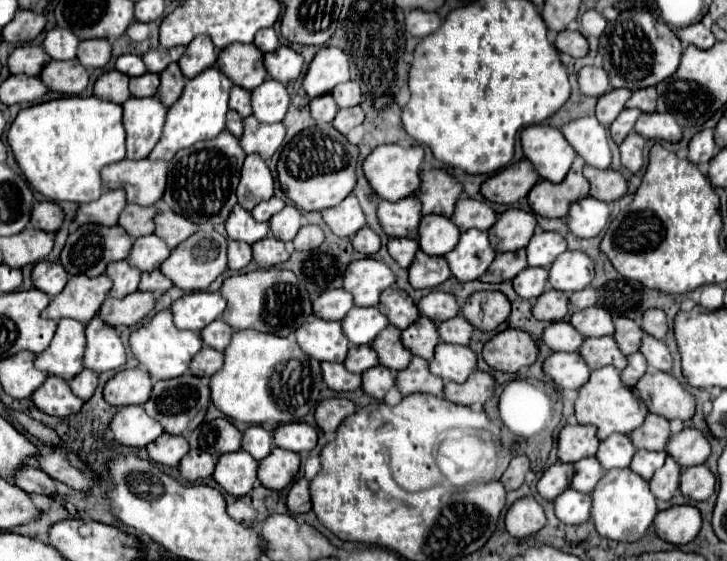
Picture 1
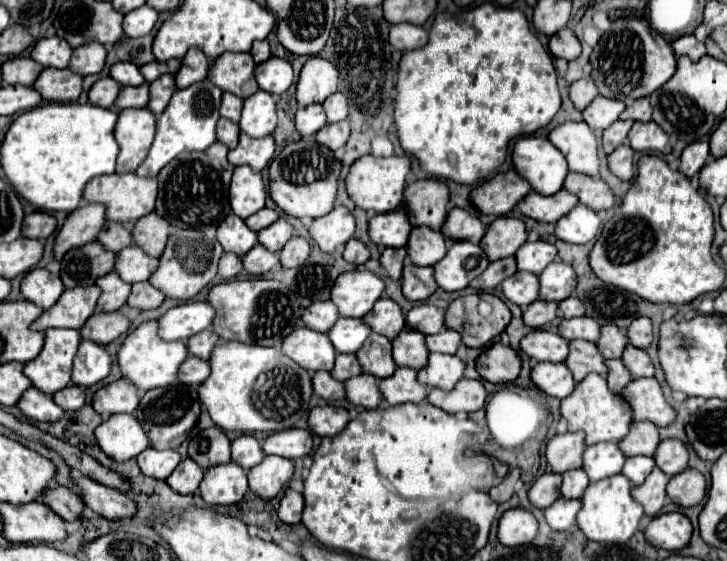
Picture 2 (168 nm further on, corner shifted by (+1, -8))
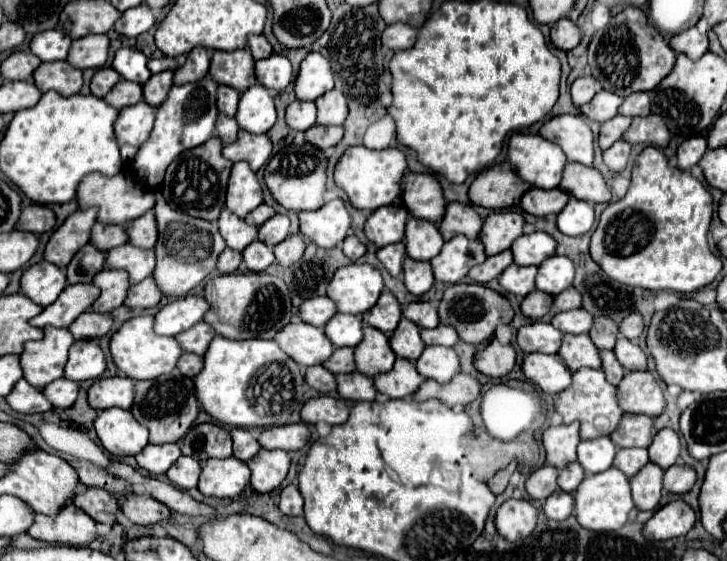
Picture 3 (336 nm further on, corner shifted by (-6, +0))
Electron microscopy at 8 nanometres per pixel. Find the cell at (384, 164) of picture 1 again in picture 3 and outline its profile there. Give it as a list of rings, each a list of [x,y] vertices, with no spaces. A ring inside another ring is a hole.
[[[363,145],[349,147],[335,167],[335,185],[339,185],[351,199],[353,207],[375,211],[383,205],[391,205],[401,195],[401,179],[407,169],[405,153],[401,149],[373,151]]]

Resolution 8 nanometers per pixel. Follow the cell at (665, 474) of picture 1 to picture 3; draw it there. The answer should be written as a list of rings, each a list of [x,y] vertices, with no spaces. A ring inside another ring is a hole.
[[[647,463],[633,479],[631,479],[631,489],[633,489],[633,501],[639,511],[655,511],[661,499],[661,489],[663,489],[663,475],[665,471],[657,467],[655,463]]]

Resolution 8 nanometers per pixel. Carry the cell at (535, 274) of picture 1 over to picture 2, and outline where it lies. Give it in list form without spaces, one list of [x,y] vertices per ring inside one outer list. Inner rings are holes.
[[[518,271],[518,273],[510,275],[508,279],[504,279],[502,293],[512,303],[526,307],[538,299],[538,277],[534,277],[532,273],[526,273],[526,271],[522,271],[522,273]]]

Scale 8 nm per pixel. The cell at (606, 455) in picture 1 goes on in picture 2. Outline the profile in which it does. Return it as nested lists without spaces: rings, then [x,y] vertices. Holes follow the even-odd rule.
[[[598,443],[584,449],[582,469],[586,471],[588,479],[594,483],[620,473],[624,459],[626,457],[622,455],[622,451],[618,451],[616,443]]]

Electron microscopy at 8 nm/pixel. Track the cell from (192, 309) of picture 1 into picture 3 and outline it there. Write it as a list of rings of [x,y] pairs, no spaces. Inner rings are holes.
[[[181,297],[165,305],[155,315],[155,333],[157,335],[179,335],[181,331],[203,321],[203,315],[209,311],[209,303],[203,297]]]

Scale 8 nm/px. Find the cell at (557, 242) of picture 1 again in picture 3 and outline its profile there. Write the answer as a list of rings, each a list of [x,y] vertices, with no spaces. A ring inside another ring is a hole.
[[[543,231],[521,235],[511,247],[517,265],[541,265],[547,257],[555,255],[555,249],[557,241]]]

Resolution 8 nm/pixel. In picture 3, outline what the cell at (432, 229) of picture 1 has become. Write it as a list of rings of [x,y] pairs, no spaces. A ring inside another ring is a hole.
[[[411,217],[407,221],[405,247],[407,247],[407,255],[411,255],[411,259],[431,261],[435,255],[439,255],[443,243],[445,241],[435,223],[427,223],[425,219],[415,219],[415,217]]]

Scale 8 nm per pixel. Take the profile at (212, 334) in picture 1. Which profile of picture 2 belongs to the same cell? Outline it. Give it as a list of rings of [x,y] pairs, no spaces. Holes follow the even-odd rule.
[[[206,329],[206,331],[200,331],[198,335],[190,337],[186,347],[188,351],[194,355],[194,357],[200,357],[200,359],[208,359],[210,357],[210,351],[214,349],[214,345],[218,343],[218,335],[212,331],[212,329]]]

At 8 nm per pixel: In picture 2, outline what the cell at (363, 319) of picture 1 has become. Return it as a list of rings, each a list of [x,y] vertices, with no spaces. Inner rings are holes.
[[[340,317],[328,331],[328,337],[338,353],[356,353],[370,333],[370,327],[366,327],[360,319]]]

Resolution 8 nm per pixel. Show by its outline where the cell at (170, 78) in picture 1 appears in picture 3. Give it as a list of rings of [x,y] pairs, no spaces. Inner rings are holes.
[[[161,71],[157,75],[151,75],[151,79],[143,83],[143,97],[149,105],[159,107],[169,95],[171,87],[173,87],[173,71]]]

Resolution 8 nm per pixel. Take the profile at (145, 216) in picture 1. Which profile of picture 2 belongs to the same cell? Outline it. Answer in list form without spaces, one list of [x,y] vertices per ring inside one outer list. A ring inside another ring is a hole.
[[[106,223],[102,227],[102,231],[96,237],[98,243],[102,243],[102,247],[106,247],[112,253],[122,251],[124,247],[132,245],[132,235],[130,235],[130,227],[122,225],[122,223]]]

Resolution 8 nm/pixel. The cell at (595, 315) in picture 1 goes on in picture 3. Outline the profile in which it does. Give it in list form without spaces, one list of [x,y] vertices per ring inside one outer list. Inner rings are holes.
[[[573,309],[573,311],[557,313],[553,317],[551,325],[557,327],[557,329],[561,329],[563,333],[579,335],[579,333],[589,333],[589,329],[593,327],[593,321],[595,321],[595,317],[591,317],[589,311],[585,311],[585,309]]]

